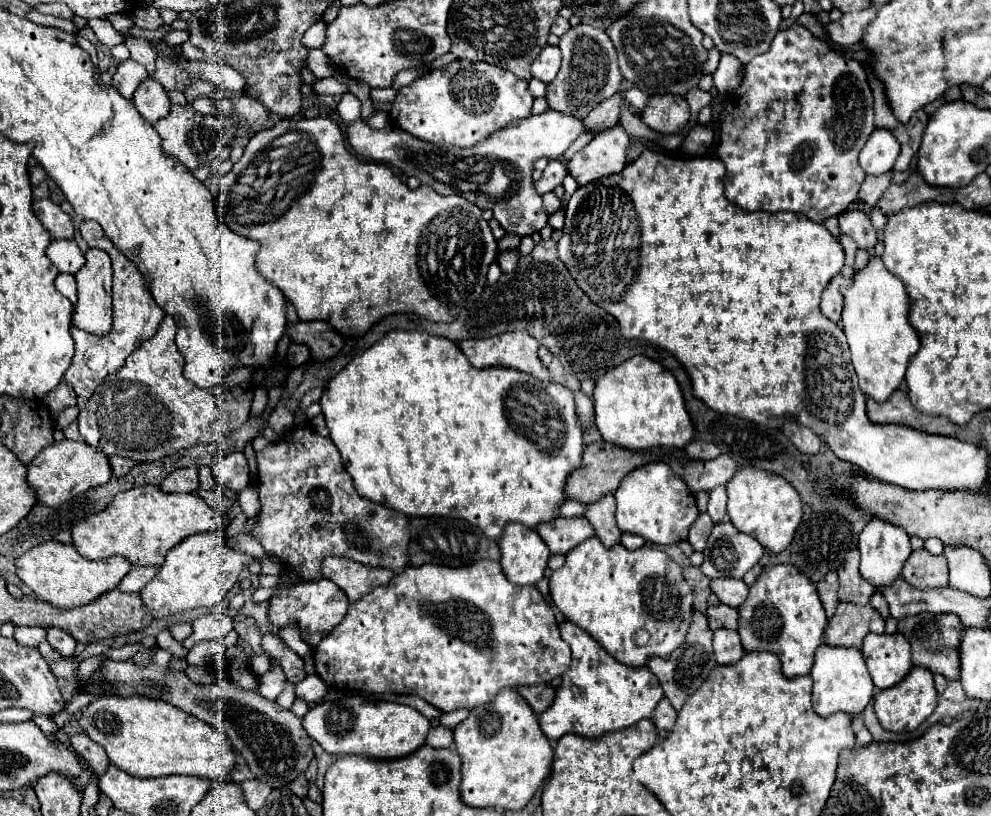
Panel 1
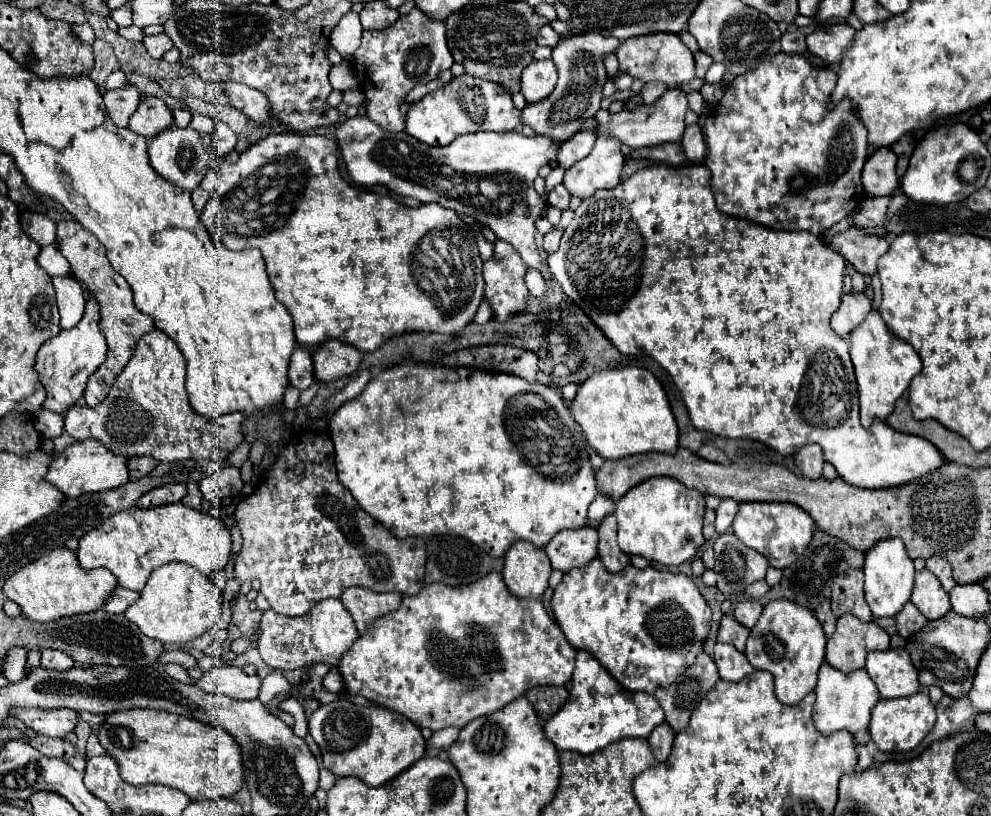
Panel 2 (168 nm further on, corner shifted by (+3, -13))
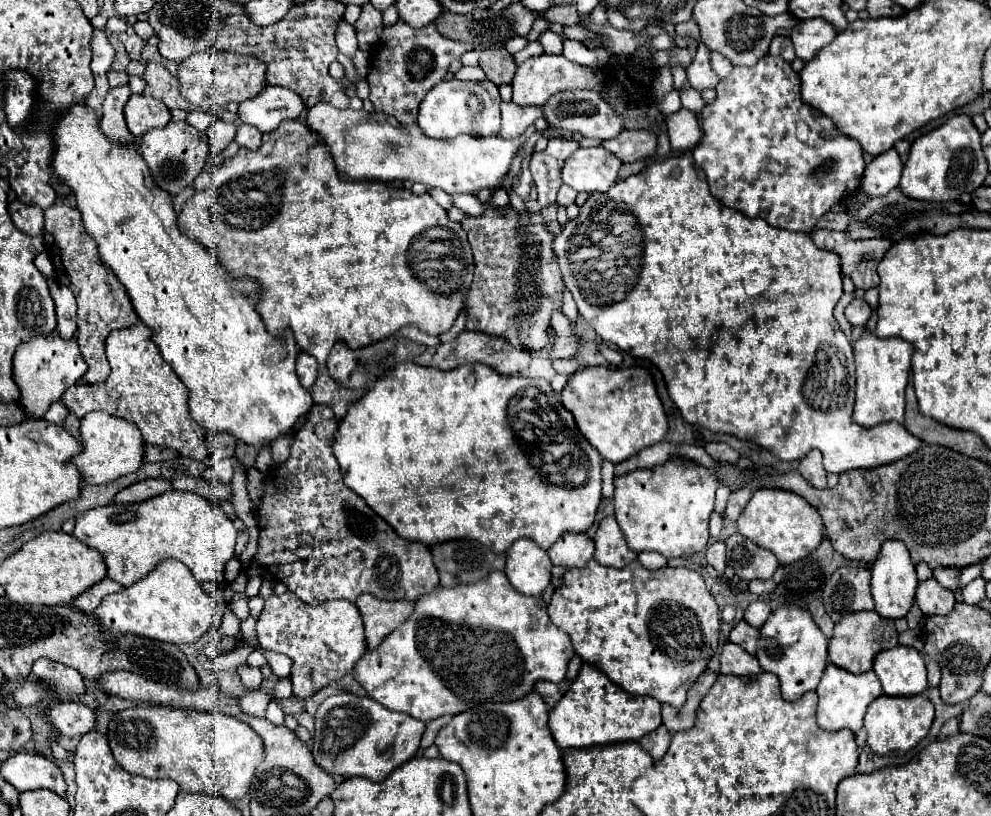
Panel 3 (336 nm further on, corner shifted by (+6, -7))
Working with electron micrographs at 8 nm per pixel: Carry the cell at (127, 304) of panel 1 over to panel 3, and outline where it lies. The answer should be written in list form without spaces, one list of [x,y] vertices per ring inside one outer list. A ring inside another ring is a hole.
[[[56,203],[48,209],[44,209],[44,219],[46,219],[46,225],[44,225],[42,237],[44,237],[44,247],[50,253],[50,259],[54,263],[54,277],[58,283],[62,283],[62,277],[66,277],[64,283],[68,289],[72,289],[76,303],[78,303],[76,341],[78,341],[78,347],[82,349],[84,361],[88,363],[84,381],[100,383],[110,373],[110,365],[108,365],[106,353],[104,353],[104,339],[116,329],[136,325],[138,315],[132,307],[132,301],[130,301],[124,285],[120,285],[114,271],[102,263],[98,245],[86,233],[86,229],[82,225],[82,215],[78,213],[78,209]]]

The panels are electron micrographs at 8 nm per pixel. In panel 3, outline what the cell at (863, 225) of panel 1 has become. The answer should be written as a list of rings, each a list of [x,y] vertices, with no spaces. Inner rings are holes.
[[[826,229],[812,233],[812,241],[818,249],[834,251],[836,255],[840,255],[842,273],[854,281],[856,289],[864,291],[880,283],[876,267],[894,243],[890,239],[852,241],[846,233],[826,231]]]

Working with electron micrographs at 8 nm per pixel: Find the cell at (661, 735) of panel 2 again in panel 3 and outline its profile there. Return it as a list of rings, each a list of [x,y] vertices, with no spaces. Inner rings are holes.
[[[660,725],[656,731],[644,735],[638,743],[642,745],[642,749],[646,749],[646,753],[650,753],[654,757],[654,761],[660,761],[670,745],[670,737],[672,735],[668,733],[668,729],[664,725]]]

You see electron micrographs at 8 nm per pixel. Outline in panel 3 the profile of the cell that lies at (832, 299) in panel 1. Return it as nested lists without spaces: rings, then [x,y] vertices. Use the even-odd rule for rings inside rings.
[[[854,299],[848,307],[846,307],[846,319],[852,323],[852,325],[866,325],[866,321],[870,319],[870,305],[862,299]]]

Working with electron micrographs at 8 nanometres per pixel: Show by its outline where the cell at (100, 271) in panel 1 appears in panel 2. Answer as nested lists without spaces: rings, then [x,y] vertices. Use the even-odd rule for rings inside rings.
[[[89,295],[79,325],[73,329],[61,329],[55,337],[47,339],[41,345],[37,353],[35,369],[39,373],[39,381],[47,389],[47,399],[43,403],[45,409],[65,415],[65,411],[69,411],[69,407],[73,407],[73,403],[77,403],[83,397],[89,375],[105,361],[107,355],[107,343],[105,343],[105,335],[101,335],[99,321],[101,321],[101,309],[97,307],[97,299]]]

